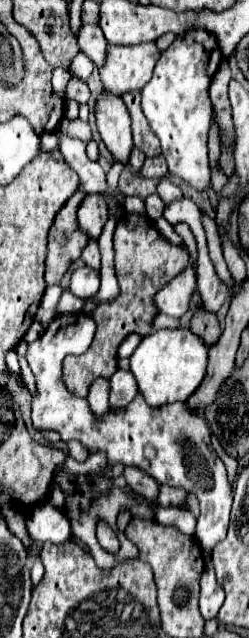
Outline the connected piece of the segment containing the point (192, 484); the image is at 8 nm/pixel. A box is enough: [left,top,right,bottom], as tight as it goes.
[25,312,233,550]

